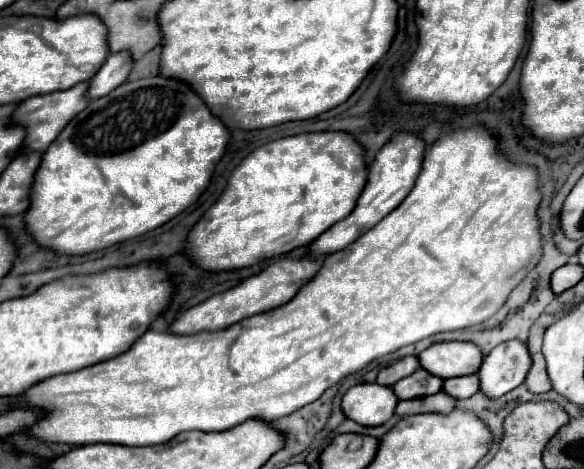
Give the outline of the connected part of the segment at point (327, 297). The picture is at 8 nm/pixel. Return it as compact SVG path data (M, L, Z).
M471 126L471 128L457 128L457 130L451 130L451 132L443 134L439 140L435 140L433 146L429 148L429 152L427 152L427 156L425 156L425 162L423 162L423 168L421 168L421 174L419 174L419 178L417 178L413 190L409 192L409 196L407 196L407 198L405 198L405 200L403 200L393 212L389 212L389 214L387 214L377 226L373 226L373 228L367 230L359 240L355 240L353 244L349 244L343 252L339 250L339 252L331 254L331 256L325 260L321 272L317 272L317 276L315 276L309 284L305 284L305 288L301 288L301 290L297 292L297 296L295 296L289 304L283 304L281 308L275 308L273 312L265 312L265 316L257 314L257 316L251 316L249 320L241 320L241 322L237 322L235 326L229 326L229 328L225 328L225 330L221 330L221 332L199 332L199 334L193 334L193 336L177 336L177 334L171 334L171 332L155 332L155 330L147 330L147 332L145 332L145 334L143 334L143 336L131 346L131 350L127 350L127 352L121 354L121 356L115 356L113 360L105 360L105 362L101 362L101 364L95 364L95 366L83 368L83 370L77 370L77 372L69 372L69 374L53 376L51 380L43 380L41 384L37 384L37 386L33 386L33 388L29 388L29 390L25 392L27 406L31 406L31 408L45 408L45 412L47 412L47 416L41 418L37 424L33 424L33 426L29 428L29 432L35 434L35 436L41 438L41 440L65 442L65 444L111 442L111 444L123 444L123 446L153 446L153 444L163 444L163 442L171 440L173 436L177 436L179 432L185 432L185 430L221 432L221 430L229 430L229 428L233 428L233 426L237 426L237 424L241 424L241 422L245 422L245 420L249 420L249 418L263 418L263 420L267 420L267 422L275 422L275 420L279 420L279 418L283 418L283 416L287 416L287 414L299 410L301 406L315 402L315 400L317 400L327 388L335 386L335 384L337 384L341 378L345 378L347 374L365 368L365 366L367 366L369 362L373 362L375 358L381 358L381 356L385 356L385 354L391 354L391 352L395 352L395 350L399 350L399 348L403 348L403 346L407 346L407 344L419 342L419 340L423 340L423 338L427 338L427 336L433 336L433 334L437 334L437 332L459 330L459 328L467 328L467 326L481 324L481 322L485 322L487 318L491 318L497 310L501 310L501 306L507 302L509 294L511 294L511 292L517 288L517 284L521 284L521 280L523 280L523 278L525 278L525 276L527 276L527 274L539 264L539 260L541 260L541 256L543 256L543 236L541 236L541 222L539 222L539 206L541 206L541 200L543 200L543 196L541 196L541 188L539 188L539 172L537 172L537 168L535 168L535 166L529 166L529 164L513 164L513 162L501 152L501 148L499 148L499 138L493 136L493 132L491 132L489 128L485 128L485 126Z

